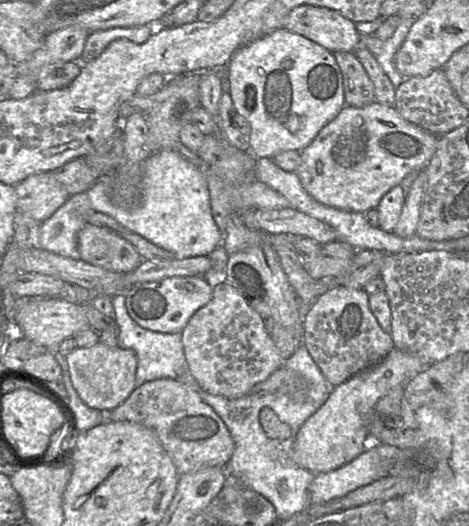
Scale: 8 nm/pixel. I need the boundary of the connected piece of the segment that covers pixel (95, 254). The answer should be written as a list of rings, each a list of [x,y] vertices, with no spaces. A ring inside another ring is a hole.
[[[90,223],[78,233],[78,249],[86,263],[119,273],[134,271],[144,260],[130,242]]]

